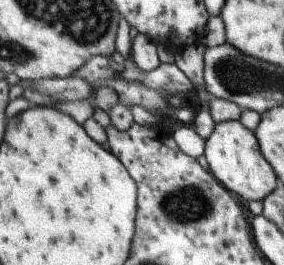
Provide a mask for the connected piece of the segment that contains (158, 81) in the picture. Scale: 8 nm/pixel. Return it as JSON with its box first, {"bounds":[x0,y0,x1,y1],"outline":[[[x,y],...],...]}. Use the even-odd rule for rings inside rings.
{"bounds":[117,62,195,96],"outline":[[[135,62],[126,63],[122,72],[117,72],[125,82],[138,82],[147,88],[159,91],[163,96],[167,94],[184,95],[195,93],[195,86],[181,74],[181,70],[174,63],[160,63],[157,68],[149,72],[141,70]]]}

